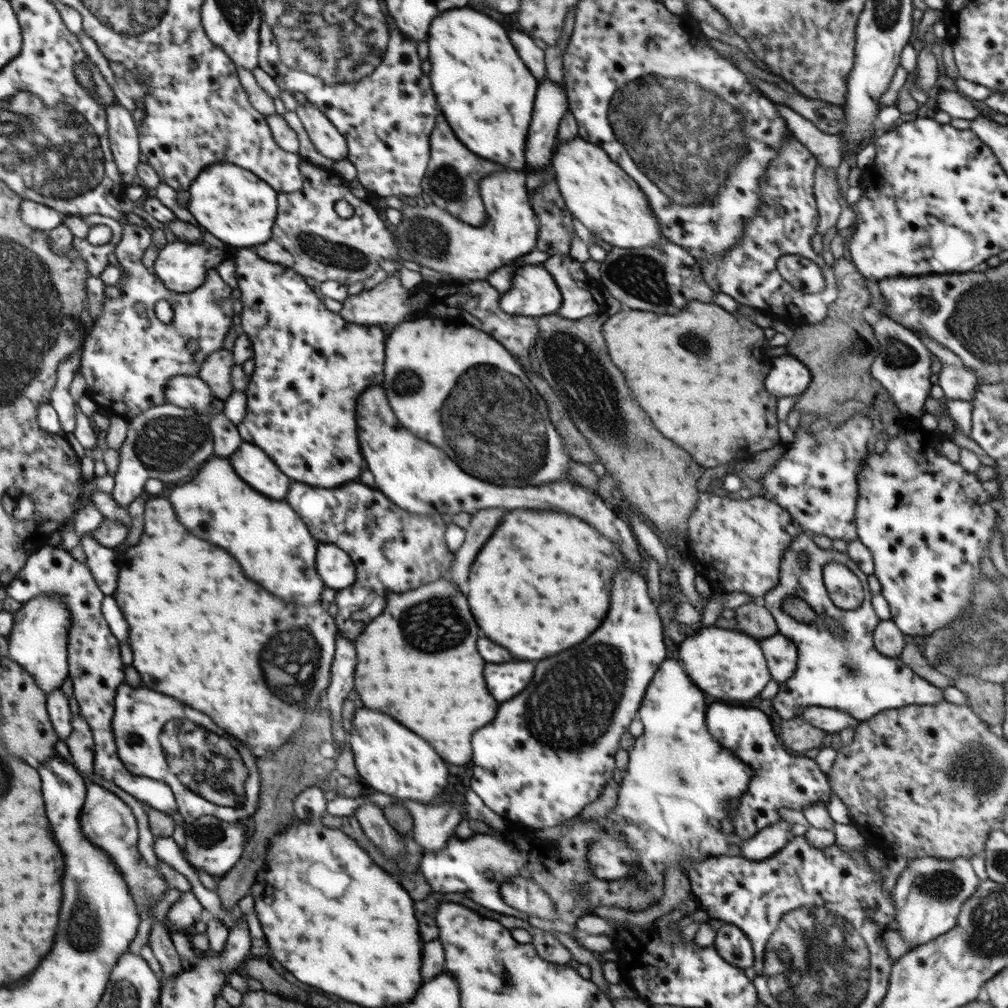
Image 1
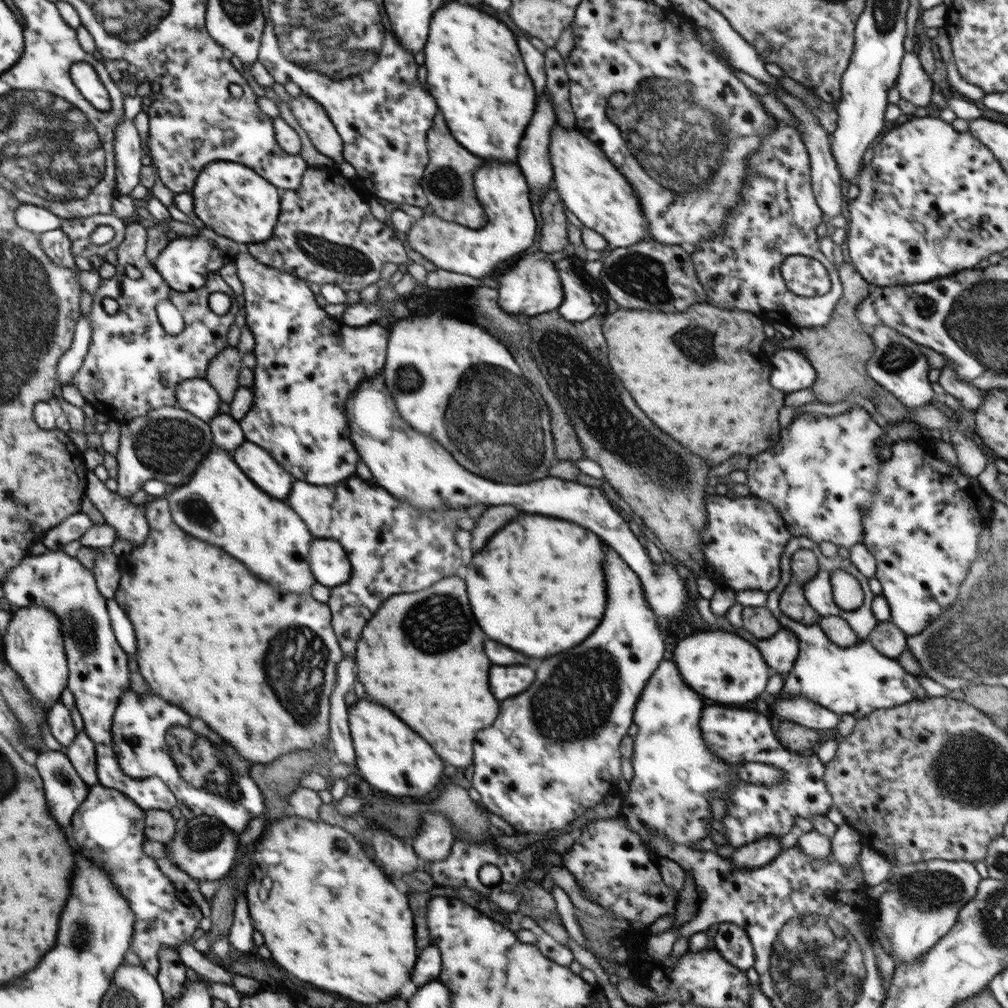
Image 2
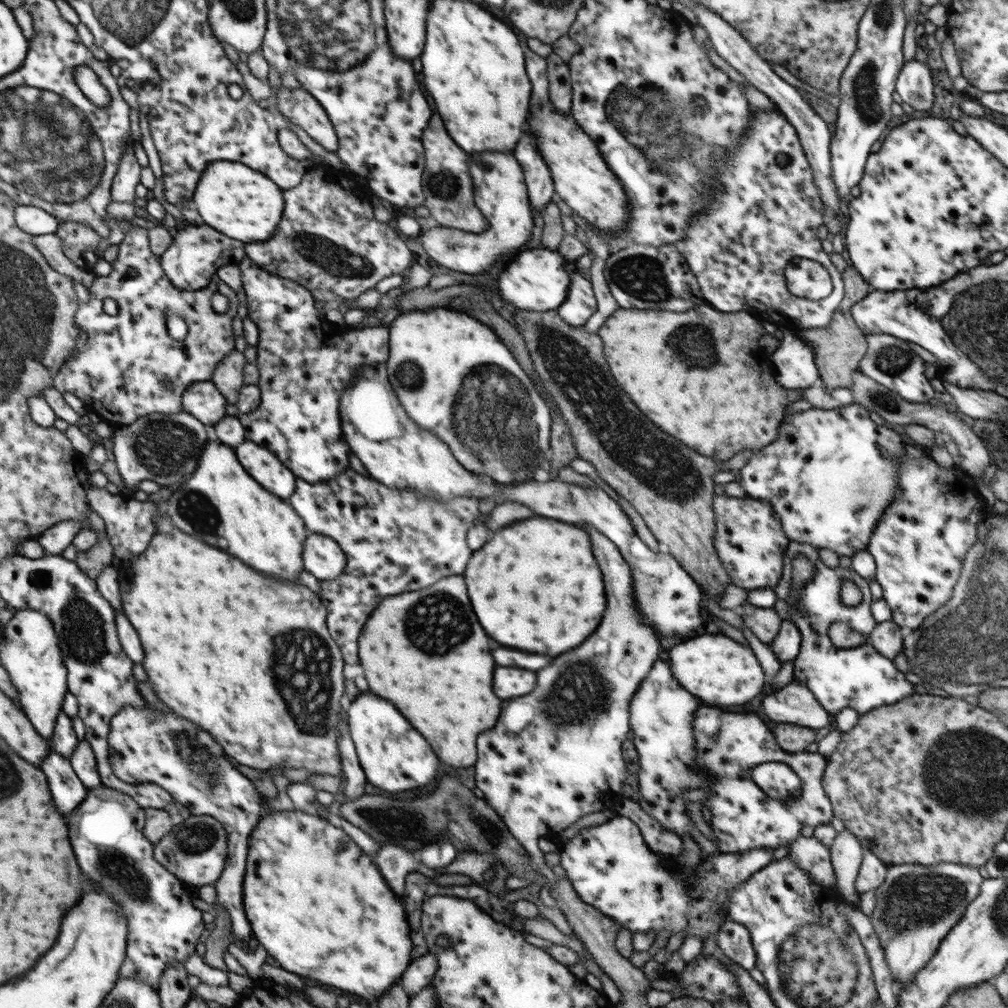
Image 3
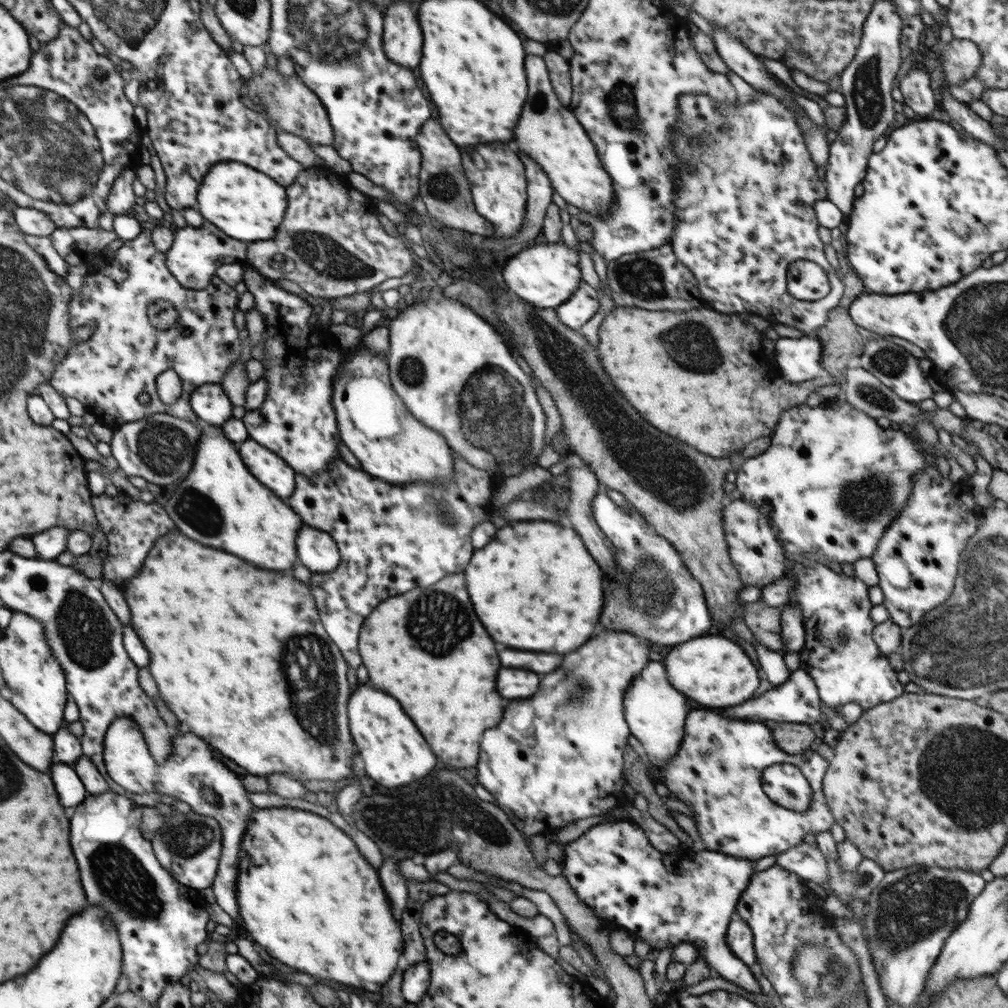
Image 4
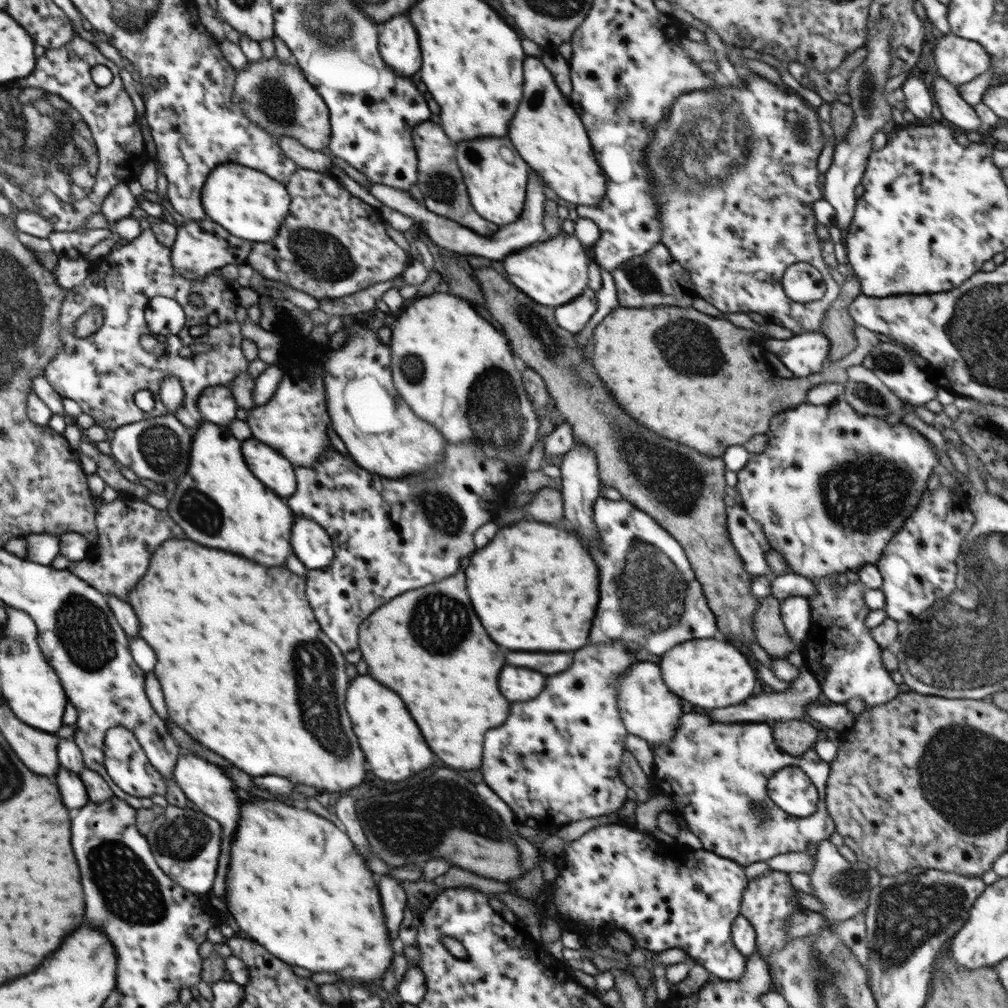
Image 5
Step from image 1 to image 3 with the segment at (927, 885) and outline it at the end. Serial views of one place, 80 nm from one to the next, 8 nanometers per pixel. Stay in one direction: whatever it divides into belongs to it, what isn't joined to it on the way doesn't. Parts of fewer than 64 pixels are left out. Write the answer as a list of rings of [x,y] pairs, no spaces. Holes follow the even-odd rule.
[[[940,862],[934,865],[902,864],[890,866],[886,880],[876,888],[876,906],[869,917],[884,949],[884,957],[895,980],[895,992],[903,982],[913,980],[954,925],[958,924],[968,903],[978,897],[984,877],[968,864]]]

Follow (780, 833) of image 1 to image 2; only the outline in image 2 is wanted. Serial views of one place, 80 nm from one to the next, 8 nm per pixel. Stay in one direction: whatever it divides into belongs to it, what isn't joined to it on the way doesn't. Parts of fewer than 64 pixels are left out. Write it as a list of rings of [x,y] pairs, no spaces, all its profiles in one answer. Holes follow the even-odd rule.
[[[767,836],[734,850],[729,860],[737,868],[760,868],[766,866],[781,852],[780,836]]]

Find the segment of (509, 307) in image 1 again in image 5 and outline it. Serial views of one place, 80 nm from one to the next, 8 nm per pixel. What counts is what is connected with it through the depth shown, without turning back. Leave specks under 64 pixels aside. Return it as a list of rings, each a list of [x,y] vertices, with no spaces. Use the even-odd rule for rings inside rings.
[[[561,230],[552,238],[531,244],[529,247],[511,253],[503,260],[506,277],[515,287],[547,307],[559,307],[568,304],[580,296],[588,287],[588,266],[594,261],[587,248],[574,234]]]

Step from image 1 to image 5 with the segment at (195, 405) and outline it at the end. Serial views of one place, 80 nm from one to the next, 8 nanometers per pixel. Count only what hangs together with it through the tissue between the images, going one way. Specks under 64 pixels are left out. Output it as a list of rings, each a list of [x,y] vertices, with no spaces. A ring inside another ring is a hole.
[[[210,386],[202,391],[200,396],[200,412],[204,422],[229,426],[237,420],[236,411],[239,409],[229,386]]]

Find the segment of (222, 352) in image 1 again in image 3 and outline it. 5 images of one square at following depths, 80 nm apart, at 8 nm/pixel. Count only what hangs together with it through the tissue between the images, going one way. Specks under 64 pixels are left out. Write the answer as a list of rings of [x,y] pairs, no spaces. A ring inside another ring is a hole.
[[[241,348],[235,349],[218,363],[211,381],[216,388],[225,396],[227,404],[238,403],[241,388],[245,385],[244,371],[248,363]]]

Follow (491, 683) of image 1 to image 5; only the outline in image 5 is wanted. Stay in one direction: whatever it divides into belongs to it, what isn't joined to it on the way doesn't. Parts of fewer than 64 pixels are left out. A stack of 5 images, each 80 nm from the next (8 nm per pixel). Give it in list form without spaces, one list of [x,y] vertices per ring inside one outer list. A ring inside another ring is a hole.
[[[504,666],[498,678],[500,692],[506,696],[510,702],[526,702],[538,696],[544,690],[546,676],[538,674],[528,668],[518,668],[518,666]]]

